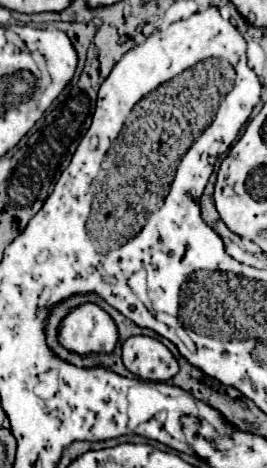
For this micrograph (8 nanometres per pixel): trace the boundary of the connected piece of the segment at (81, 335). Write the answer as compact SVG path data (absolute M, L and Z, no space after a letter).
M84 302L72 308L58 326L60 346L78 356L112 354L118 340L116 322L94 302Z

